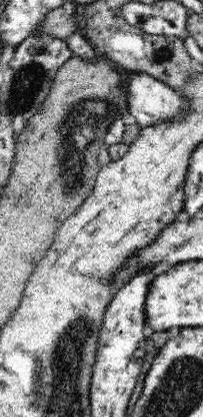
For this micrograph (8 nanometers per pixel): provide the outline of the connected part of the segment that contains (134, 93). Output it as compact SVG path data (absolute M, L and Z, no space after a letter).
M125 72L125 76L128 76L128 111L136 117L141 128L182 113L183 98L166 83L148 74Z

